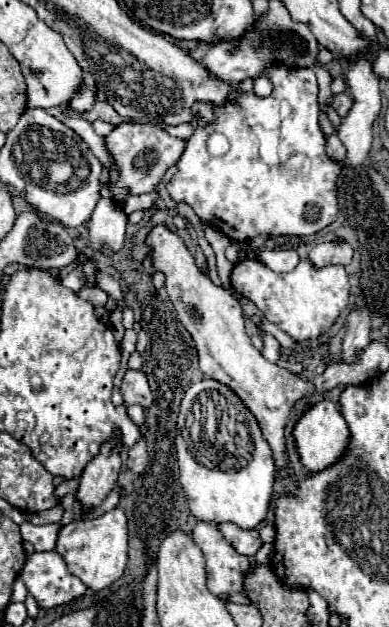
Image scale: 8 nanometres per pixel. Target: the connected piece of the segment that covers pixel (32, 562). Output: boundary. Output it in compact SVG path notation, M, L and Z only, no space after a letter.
M55 551L31 553L21 571L21 579L39 607L57 607L81 597L87 587L81 579L71 575L65 561Z

